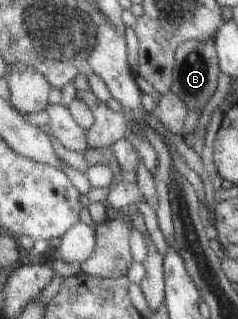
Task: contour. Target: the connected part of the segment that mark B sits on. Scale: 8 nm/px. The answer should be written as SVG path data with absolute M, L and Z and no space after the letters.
M215 37L211 41L190 40L180 44L176 52L176 64L174 67L174 81L171 91L177 93L188 104L192 119L200 114L200 111L209 104L217 90L217 78L219 78L219 59L217 56Z

